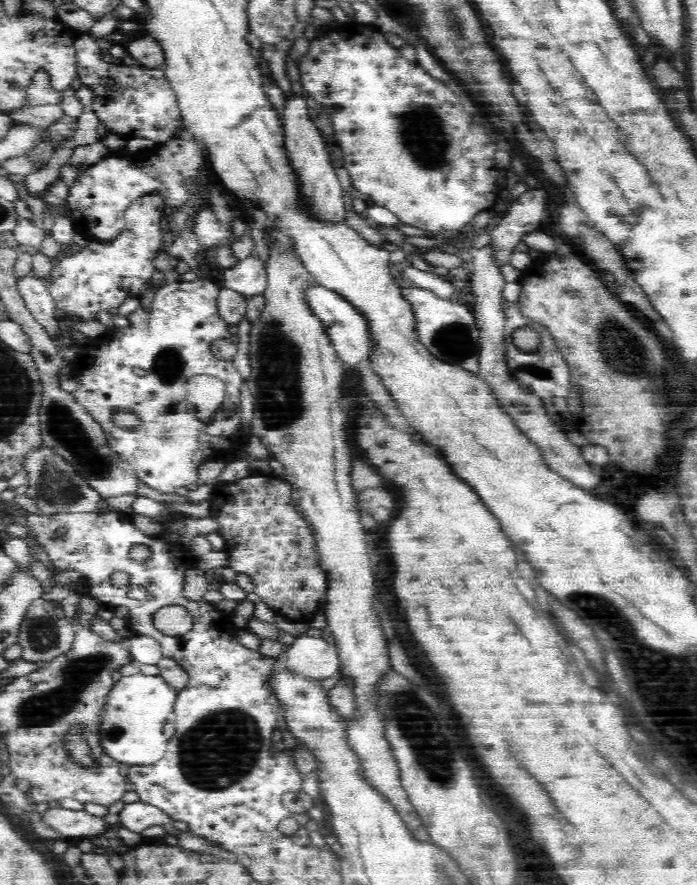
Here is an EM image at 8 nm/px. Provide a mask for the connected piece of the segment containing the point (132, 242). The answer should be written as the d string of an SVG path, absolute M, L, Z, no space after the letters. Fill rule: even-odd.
M142 196L125 210L124 229L116 240L97 243L92 240L75 254L60 255L52 260L50 282L44 278L42 285L48 289L56 310L62 312L67 324L98 320L103 310L115 311L128 298L140 299L142 286L149 283L154 274L152 256L162 240L162 208L160 196Z

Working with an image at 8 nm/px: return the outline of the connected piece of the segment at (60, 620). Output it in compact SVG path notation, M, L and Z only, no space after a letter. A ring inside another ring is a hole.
M42 594L38 599L30 601L18 626L16 643L22 648L21 657L32 663L39 662L41 665L46 665L53 660L54 656L70 648L76 629L77 627L72 625L70 619L64 614L62 603L48 602Z

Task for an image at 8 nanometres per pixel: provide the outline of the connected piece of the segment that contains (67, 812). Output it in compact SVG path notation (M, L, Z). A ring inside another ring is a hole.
M43 808L42 816L44 821L54 826L54 829L59 831L62 836L74 838L74 841L84 837L100 836L116 827L103 816L94 816L85 809ZM44 810L48 810L48 812L44 812Z

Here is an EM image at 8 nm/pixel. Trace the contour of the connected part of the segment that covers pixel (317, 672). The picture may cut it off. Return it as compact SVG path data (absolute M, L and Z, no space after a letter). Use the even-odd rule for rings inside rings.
M300 635L288 649L284 672L313 681L330 678L339 672L336 650L322 636Z

